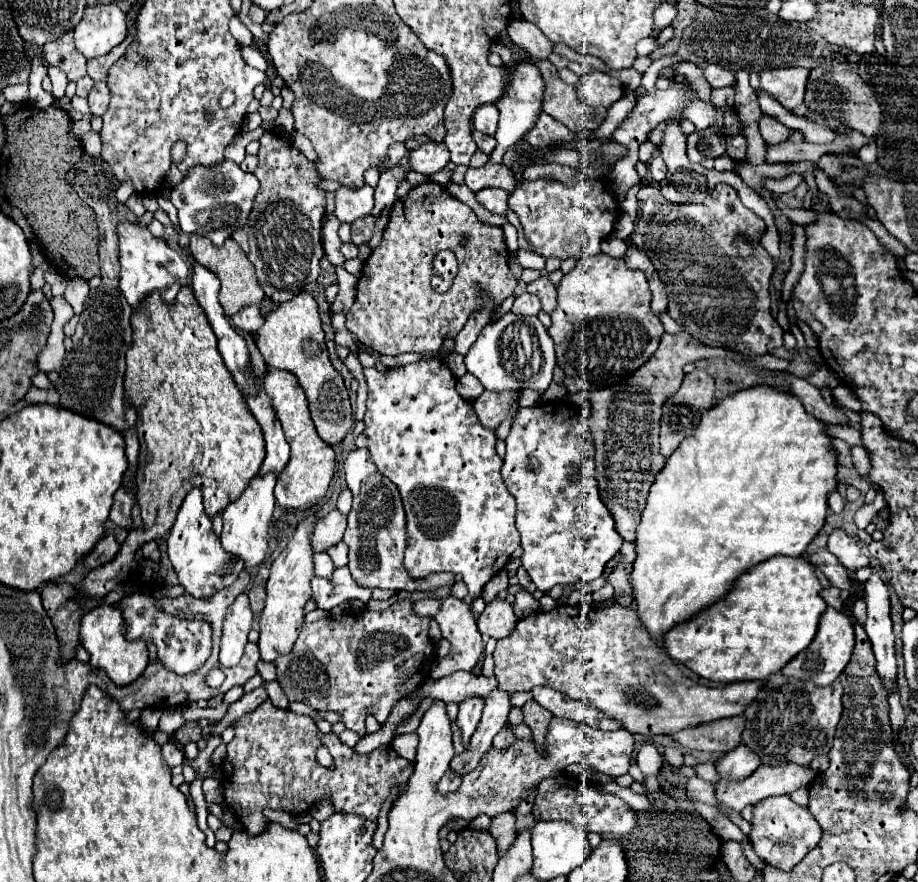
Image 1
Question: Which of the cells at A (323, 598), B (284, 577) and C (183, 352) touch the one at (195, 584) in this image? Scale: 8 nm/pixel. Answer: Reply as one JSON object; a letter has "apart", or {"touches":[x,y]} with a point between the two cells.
{"A":"apart","B":"apart","C":{"touches":[181,504]}}

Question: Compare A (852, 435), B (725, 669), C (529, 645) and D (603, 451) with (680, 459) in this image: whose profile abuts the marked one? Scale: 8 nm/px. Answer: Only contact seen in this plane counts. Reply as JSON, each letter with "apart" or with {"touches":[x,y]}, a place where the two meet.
{"A":{"touches":[825,432]},"B":{"touches":[730,591]},"C":{"touches":[644,627]},"D":{"touches":[646,499]}}

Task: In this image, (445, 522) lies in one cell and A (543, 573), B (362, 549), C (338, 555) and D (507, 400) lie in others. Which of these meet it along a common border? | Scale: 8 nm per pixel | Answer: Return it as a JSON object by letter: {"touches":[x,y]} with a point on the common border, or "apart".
{"A":{"touches":[514,500]},"B":{"touches":[406,521]},"C":"apart","D":{"touches":[479,420]}}

